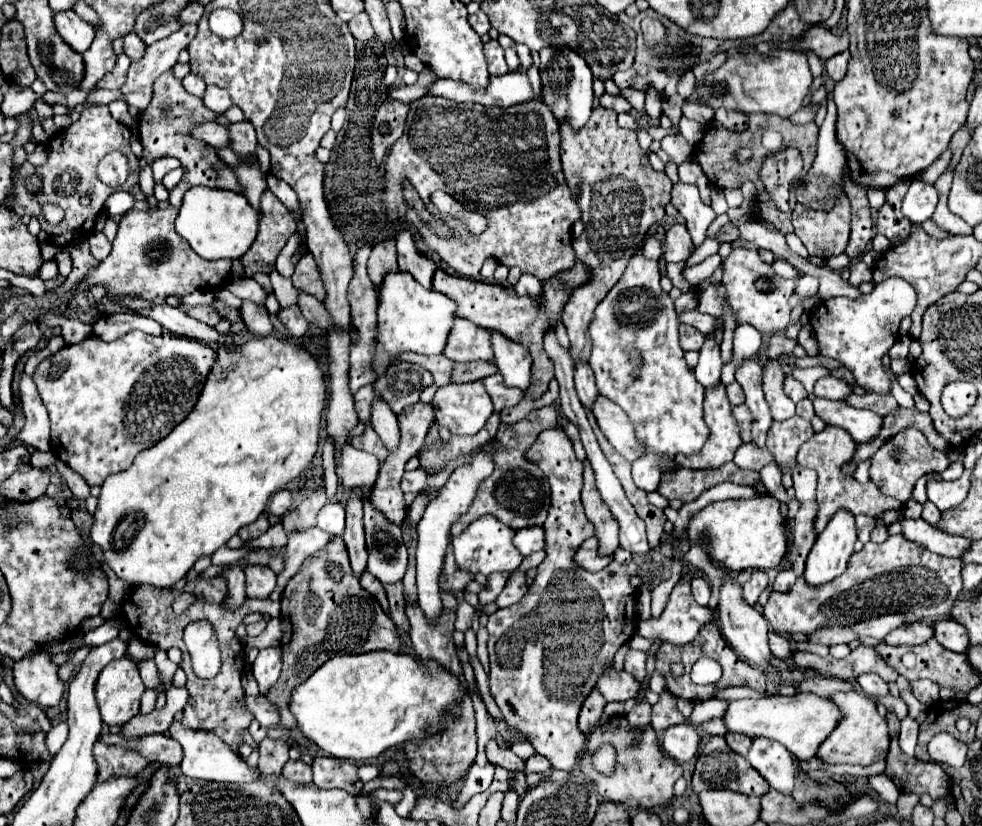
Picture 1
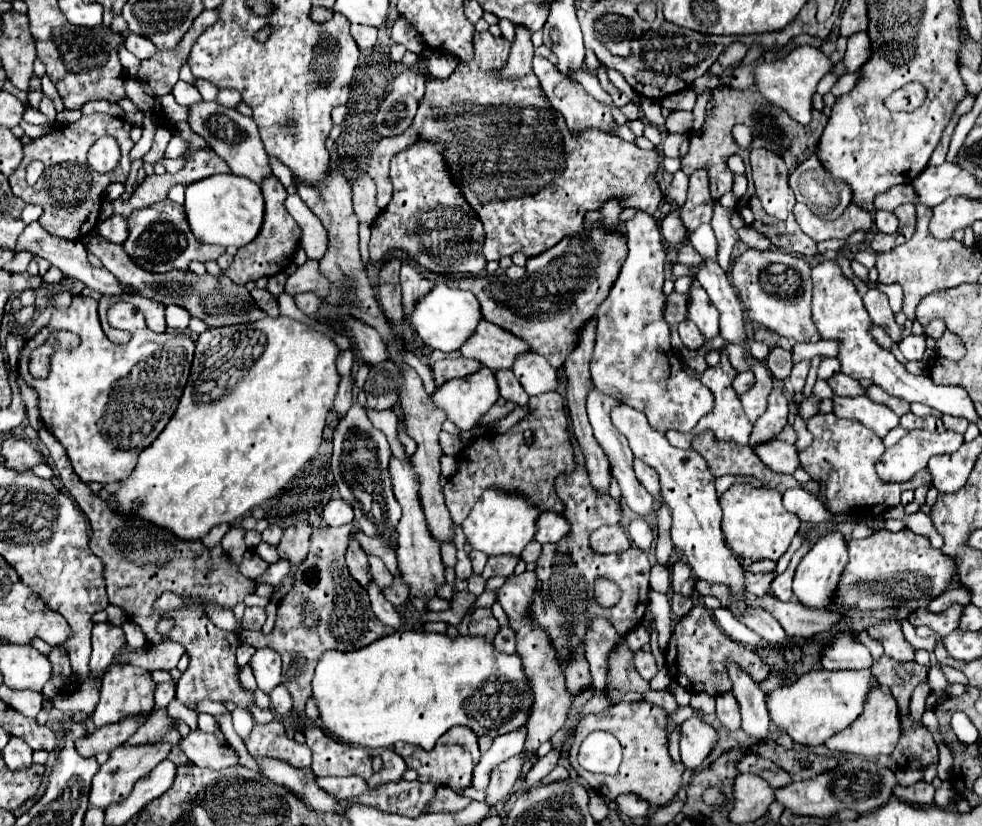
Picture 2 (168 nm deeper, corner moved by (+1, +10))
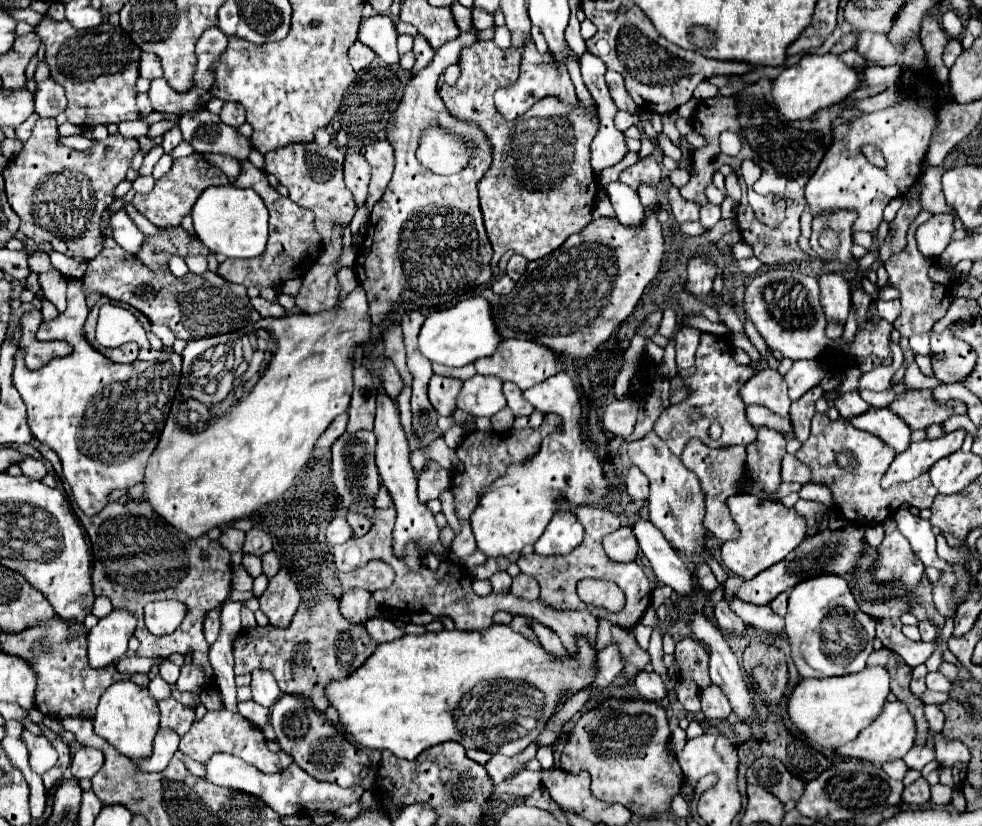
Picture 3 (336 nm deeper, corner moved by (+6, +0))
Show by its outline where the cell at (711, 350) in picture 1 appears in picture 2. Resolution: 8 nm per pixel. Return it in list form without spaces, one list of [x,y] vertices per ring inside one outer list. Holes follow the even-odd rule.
[[[694,278],[690,290],[688,290],[688,320],[692,320],[706,340],[718,336],[718,310],[710,302],[706,290],[700,286],[700,282]]]

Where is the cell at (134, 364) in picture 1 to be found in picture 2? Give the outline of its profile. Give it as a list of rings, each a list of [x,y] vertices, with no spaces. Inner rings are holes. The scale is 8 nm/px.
[[[74,294],[70,308],[54,310],[48,326],[44,326],[34,338],[26,340],[18,356],[18,372],[22,366],[20,376],[38,394],[40,418],[42,418],[44,428],[50,430],[56,436],[56,440],[66,448],[72,470],[84,484],[118,482],[132,474],[132,470],[136,468],[138,454],[158,438],[158,434],[166,428],[168,420],[172,418],[178,406],[178,400],[182,396],[182,390],[186,386],[190,364],[194,358],[194,340],[180,332],[154,334],[150,328],[140,328],[132,336],[130,344],[122,346],[122,344],[110,342],[100,328],[96,306],[98,302],[94,298]],[[54,330],[72,330],[74,334],[82,338],[82,344],[70,352],[60,352],[60,350],[54,352],[50,358],[48,378],[32,380],[28,372],[28,356],[36,346],[46,342],[48,334],[52,334]]]

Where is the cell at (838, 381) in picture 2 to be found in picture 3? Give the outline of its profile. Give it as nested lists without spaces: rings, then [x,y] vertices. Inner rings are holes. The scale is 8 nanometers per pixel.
[[[857,390],[841,394],[839,398],[833,400],[833,406],[839,410],[841,418],[845,418],[845,420],[849,420],[853,416],[859,416],[861,412],[865,412],[869,408],[869,404],[865,404],[865,400],[859,396]]]

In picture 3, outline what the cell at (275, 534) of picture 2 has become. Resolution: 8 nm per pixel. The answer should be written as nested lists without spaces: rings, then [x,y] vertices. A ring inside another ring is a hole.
[[[269,550],[269,552],[265,552],[265,556],[261,556],[261,560],[263,560],[263,572],[271,578],[273,574],[277,574],[277,570],[279,570],[279,558],[277,558],[277,554],[275,554],[275,550]]]

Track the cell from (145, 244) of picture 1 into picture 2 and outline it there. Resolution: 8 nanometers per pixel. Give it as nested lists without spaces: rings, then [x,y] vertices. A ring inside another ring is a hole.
[[[170,200],[132,212],[128,218],[128,228],[130,228],[130,236],[124,242],[126,252],[130,254],[130,258],[134,258],[134,262],[138,262],[138,266],[146,270],[154,270],[154,272],[186,270],[190,260],[200,260],[200,262],[216,260],[224,252],[222,246],[208,246],[198,242],[188,226],[184,206],[178,206]]]

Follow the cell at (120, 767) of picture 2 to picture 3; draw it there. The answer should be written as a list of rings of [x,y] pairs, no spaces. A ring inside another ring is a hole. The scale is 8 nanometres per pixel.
[[[159,730],[153,740],[151,756],[141,760],[131,760],[131,762],[141,772],[161,772],[171,762],[177,746],[179,746],[179,736],[173,730]]]

